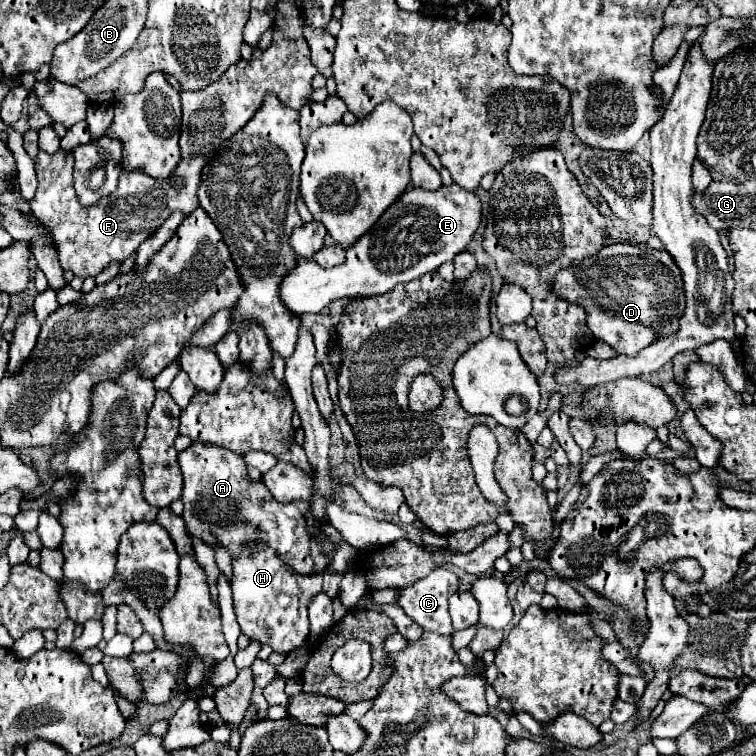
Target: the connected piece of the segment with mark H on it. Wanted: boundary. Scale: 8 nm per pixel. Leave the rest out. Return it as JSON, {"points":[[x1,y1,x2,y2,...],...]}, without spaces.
{"points":[[265,540,243,542,239,554,233,558,231,588,241,632,259,644,271,646,275,652,289,654,303,646,309,636,307,604,317,592,321,592,321,586,323,574,311,572,309,576,301,576,293,572,293,568,289,568]]}

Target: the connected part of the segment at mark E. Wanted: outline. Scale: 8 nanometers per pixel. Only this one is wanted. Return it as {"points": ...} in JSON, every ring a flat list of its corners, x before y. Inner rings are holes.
{"points":[[459,184,441,186,437,190,407,188,399,200,389,206,381,220,347,248,347,260,335,268,321,268,315,260,297,260,297,266,281,282,281,300,297,316,305,312,321,312,339,298,369,298,389,292,397,284,435,272,441,264,463,252,473,234,481,226,483,202,475,192]]}

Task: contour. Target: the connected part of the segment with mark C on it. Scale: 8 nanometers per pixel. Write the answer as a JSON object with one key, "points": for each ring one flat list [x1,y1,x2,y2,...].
{"points":[[435,568,429,576,401,590,399,606,425,632,453,634,449,620,449,596,459,590,459,578,443,568]]}

